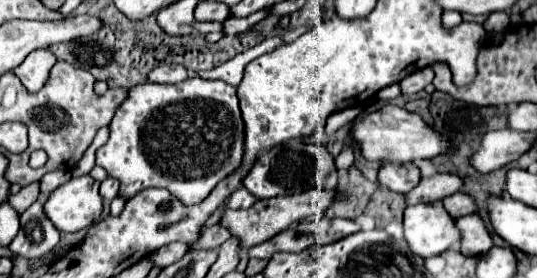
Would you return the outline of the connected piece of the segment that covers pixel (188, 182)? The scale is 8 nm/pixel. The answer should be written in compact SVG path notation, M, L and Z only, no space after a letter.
M199 77L185 79L177 85L143 83L129 89L129 99L117 109L109 129L111 137L107 145L97 151L97 165L121 181L119 195L123 199L131 199L147 187L163 187L181 203L197 205L209 197L219 181L241 165L245 151L245 123L241 119L235 87L223 81L205 81Z

